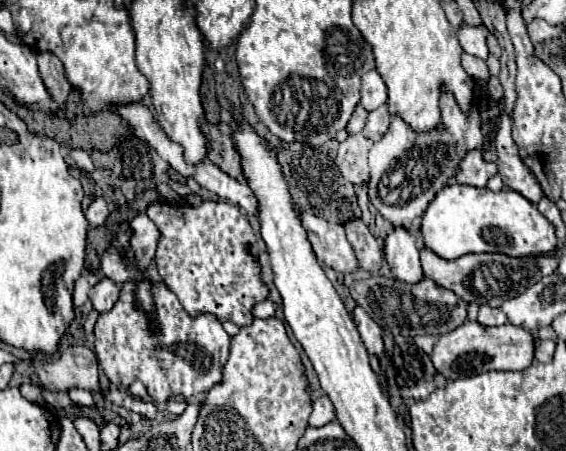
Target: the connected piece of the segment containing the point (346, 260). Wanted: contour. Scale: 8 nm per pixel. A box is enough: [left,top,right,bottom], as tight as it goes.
[297,207,357,273]

